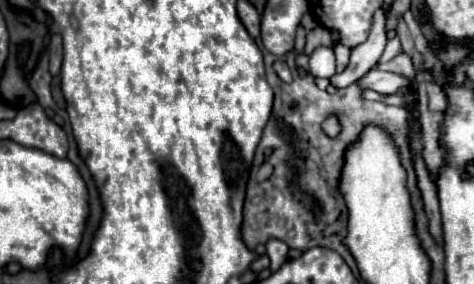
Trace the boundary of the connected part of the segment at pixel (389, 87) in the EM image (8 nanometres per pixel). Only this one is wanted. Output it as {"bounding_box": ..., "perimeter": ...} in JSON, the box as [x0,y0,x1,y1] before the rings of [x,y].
{"bounding_box":[357,68,415,94],"perimeter":[[[379,68],[369,70],[365,76],[361,76],[357,80],[357,84],[361,88],[371,88],[371,90],[375,90],[379,94],[397,94],[397,92],[415,88],[415,82],[413,80],[407,80],[407,78],[397,76],[393,72],[383,72]]]}

